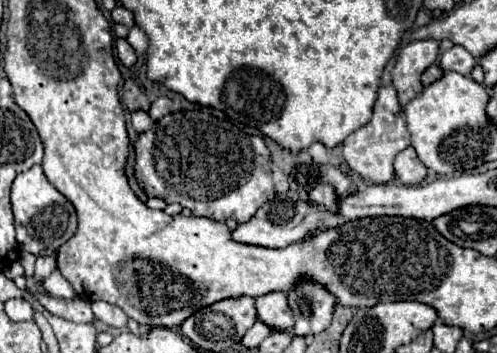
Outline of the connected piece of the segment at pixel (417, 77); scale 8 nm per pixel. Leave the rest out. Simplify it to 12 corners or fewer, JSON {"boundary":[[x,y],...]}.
{"boundary":[[413,40],[391,72],[401,106],[423,92],[439,42]]}

